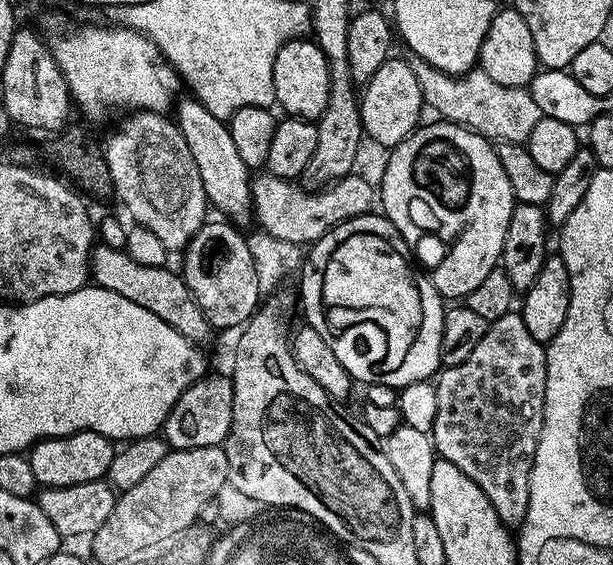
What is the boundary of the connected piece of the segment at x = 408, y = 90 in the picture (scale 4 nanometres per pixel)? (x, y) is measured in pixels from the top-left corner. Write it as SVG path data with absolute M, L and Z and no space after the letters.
M397 57L388 58L379 68L379 72L375 72L375 76L371 76L371 80L364 83L359 94L361 129L368 137L370 134L379 145L386 148L398 146L422 121L423 101L419 83L408 61L404 57L402 59Z

